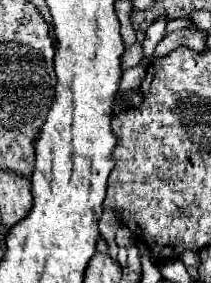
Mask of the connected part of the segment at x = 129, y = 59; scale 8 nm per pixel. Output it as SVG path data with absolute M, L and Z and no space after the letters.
M134 43L122 55L122 71L130 69L130 67L136 67L140 63L140 59L142 59L142 45L140 43Z

